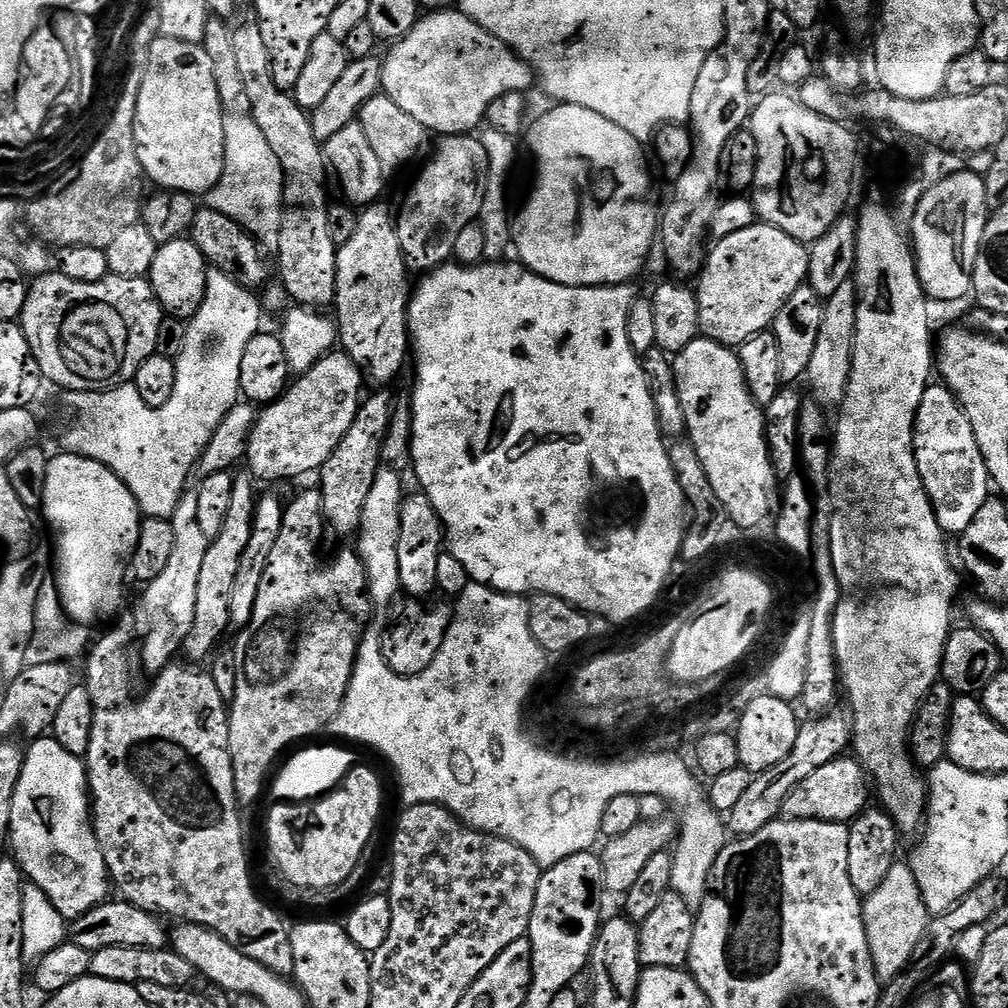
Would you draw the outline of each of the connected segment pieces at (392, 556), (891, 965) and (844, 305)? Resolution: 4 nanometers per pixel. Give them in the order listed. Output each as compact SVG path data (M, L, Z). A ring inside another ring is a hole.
M380 467L374 482L374 490L366 497L366 506L362 506L362 522L355 537L354 551L366 566L368 595L373 605L388 604L401 591L398 578L398 530L400 529L400 502L406 495L406 489L400 485L401 473Z
M911 863L895 864L890 874L886 874L882 886L878 886L878 890L874 890L874 894L863 901L863 906L866 938L876 967L876 976L881 982L890 981L911 965L914 950L918 942L922 942L922 934L927 930L930 919Z
M843 284L835 294L824 300L822 326L818 330L818 342L810 358L806 384L812 387L811 395L825 409L839 409L846 398L846 390L852 373L852 347L856 337L856 285Z

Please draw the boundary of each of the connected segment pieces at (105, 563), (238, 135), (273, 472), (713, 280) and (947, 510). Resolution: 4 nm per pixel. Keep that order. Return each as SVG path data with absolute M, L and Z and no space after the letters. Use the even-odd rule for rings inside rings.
M61 451L59 455L53 455L48 461L42 505L42 513L56 535L56 548L60 551L56 556L54 583L60 591L60 601L69 620L77 626L89 626L95 620L114 615L124 604L124 575L129 575L130 561L138 546L142 513L134 494L130 494L114 470L78 454Z
M225 115L224 173L207 193L206 204L240 224L265 249L275 249L280 233L280 214L284 210L284 171L251 115Z
M333 350L327 356L323 356L309 372L297 375L280 399L273 400L257 415L256 425L248 435L247 471L257 481L292 480L295 476L306 475L307 472L319 473L326 458L334 454L338 442L346 438L346 430L350 430L351 424L354 423L354 414L358 414L362 403L360 391L365 391L365 388L363 374L346 353Z
M763 222L751 224L746 230L738 230L738 234L716 240L713 245L698 273L700 285L695 285L694 288L698 302L700 336L736 350L747 340L754 338L754 334L769 331L774 318L778 318L778 310L782 310L786 303L786 298L790 298L794 290L805 287L809 249L800 241L790 238L790 234L780 228Z
M929 383L926 394L922 394L912 434L912 449L916 452L918 474L934 506L938 526L945 534L964 532L966 526L974 522L978 510L982 510L982 502L990 498L990 477L978 438L974 438L974 426L970 426L970 418L966 418L956 395L943 383Z

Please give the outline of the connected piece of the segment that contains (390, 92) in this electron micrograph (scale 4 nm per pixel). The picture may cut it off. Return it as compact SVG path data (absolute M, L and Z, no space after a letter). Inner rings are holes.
M432 10L421 15L420 20L414 26L414 30L410 30L410 34L406 34L406 38L395 41L389 48L392 49L389 50L388 57L383 57L380 69L383 95L390 97L394 102L398 102L398 106L402 106L402 110L406 110L406 114L410 114L410 118L414 118L414 122L421 124L429 133L436 132L435 134L440 136L462 136L475 133L477 131L475 128L479 124L485 123L488 107L490 102L494 102L494 98L502 98L502 94L510 94L511 92L527 93L528 87L534 84L533 70L525 60L521 60L512 49L507 48L498 38L494 38L494 34L482 30L482 26L478 26L478 22L474 22L465 12L459 10Z

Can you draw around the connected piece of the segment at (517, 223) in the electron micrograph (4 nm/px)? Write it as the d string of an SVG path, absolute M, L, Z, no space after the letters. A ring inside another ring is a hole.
M557 103L552 107L556 108L533 119L526 132L528 152L536 163L536 181L528 201L514 216L514 252L520 255L519 263L550 282L575 288L635 281L658 240L658 208L652 205L645 149L643 152L641 141L626 134L622 126L614 126L586 106Z

